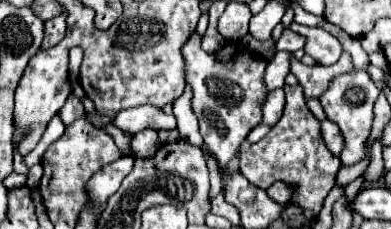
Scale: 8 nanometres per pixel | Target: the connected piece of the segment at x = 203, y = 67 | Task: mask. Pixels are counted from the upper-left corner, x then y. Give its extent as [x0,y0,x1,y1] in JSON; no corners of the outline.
[183,32,267,166]

